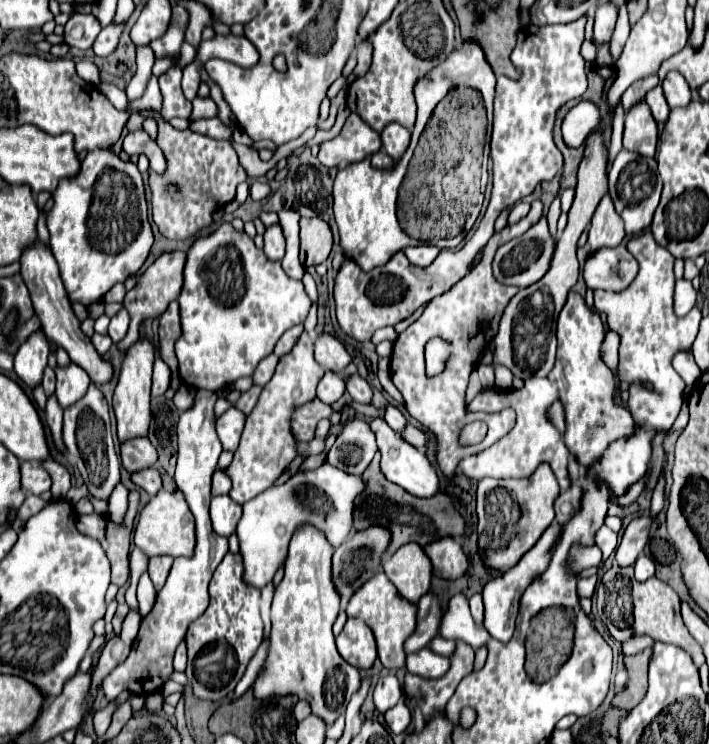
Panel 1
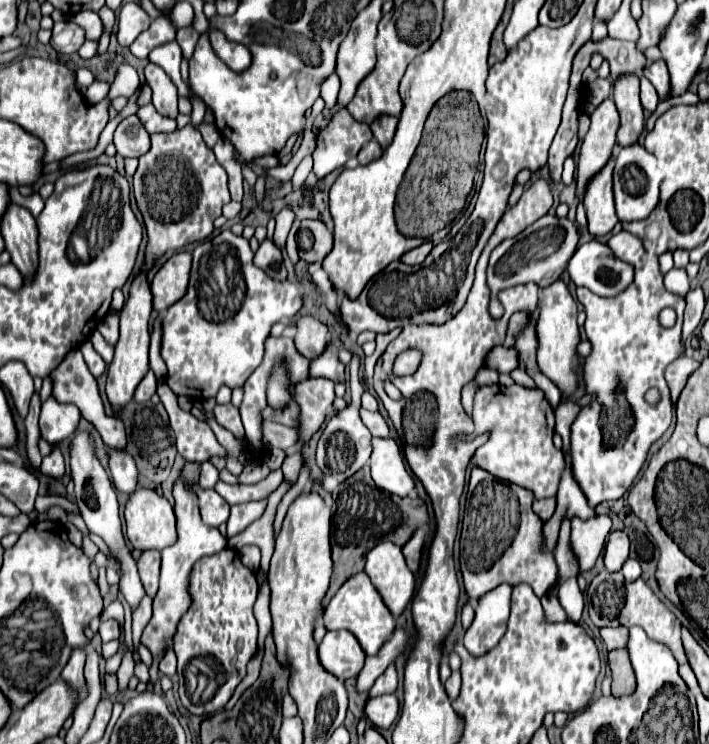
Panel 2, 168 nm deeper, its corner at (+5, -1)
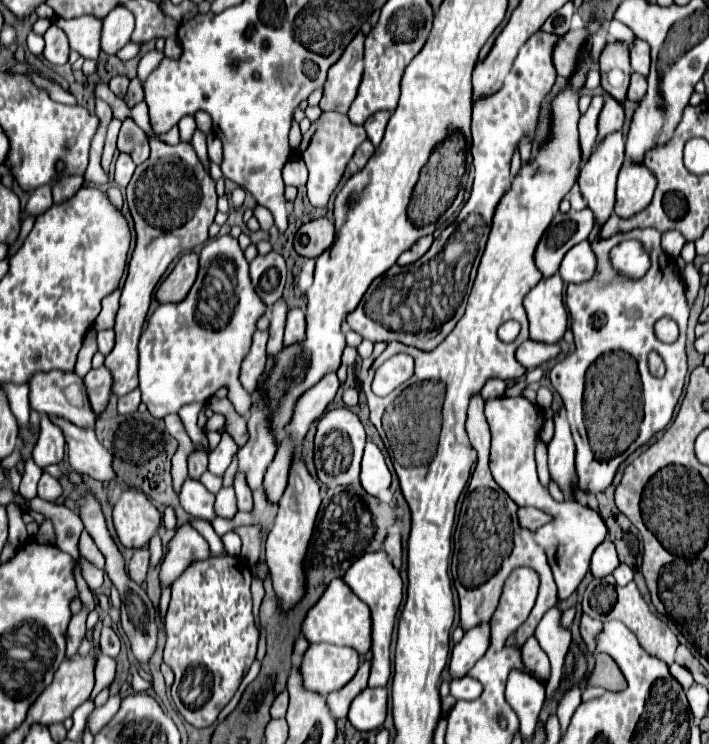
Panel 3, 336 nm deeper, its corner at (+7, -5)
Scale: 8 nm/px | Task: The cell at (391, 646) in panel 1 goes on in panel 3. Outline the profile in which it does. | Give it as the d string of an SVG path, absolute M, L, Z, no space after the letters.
M341 578L331 580L329 588L323 592L321 600L307 612L303 624L301 624L301 634L307 638L309 644L319 644L319 642L329 642L329 644L339 644L339 646L349 646L357 650L359 654L367 654L371 648L371 614L365 602L361 602Z

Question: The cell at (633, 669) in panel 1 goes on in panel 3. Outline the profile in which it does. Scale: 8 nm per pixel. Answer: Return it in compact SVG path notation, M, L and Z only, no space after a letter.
M597 654L595 656L595 668L589 674L587 684L589 686L603 686L605 690L613 690L613 692L627 688L625 676L621 674L615 660L607 654Z

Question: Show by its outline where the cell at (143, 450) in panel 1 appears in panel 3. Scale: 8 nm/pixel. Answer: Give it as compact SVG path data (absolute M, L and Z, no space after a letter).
M61 370L37 372L37 376L33 376L33 380L29 380L29 406L31 406L31 410L37 410L39 414L43 412L47 416L67 418L81 428L95 426L95 414L89 408L83 378L79 378L75 372L61 372Z

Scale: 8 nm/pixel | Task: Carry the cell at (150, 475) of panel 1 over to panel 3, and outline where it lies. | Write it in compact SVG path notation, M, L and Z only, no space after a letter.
M51 416L51 420L63 430L69 464L75 472L103 482L115 478L115 472L111 468L111 454L101 446L91 428L79 428L73 422L57 416Z

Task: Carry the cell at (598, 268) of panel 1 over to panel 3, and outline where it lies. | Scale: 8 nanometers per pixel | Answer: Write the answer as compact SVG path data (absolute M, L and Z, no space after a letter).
M587 240L571 248L565 254L561 268L559 268L559 276L563 278L565 284L585 282L593 276L593 272L595 272L595 254Z

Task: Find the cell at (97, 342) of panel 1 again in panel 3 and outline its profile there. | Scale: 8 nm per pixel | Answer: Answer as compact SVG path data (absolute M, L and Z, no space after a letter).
M101 366L97 370L89 370L89 374L83 378L93 414L99 418L101 412L105 412L109 398L113 396L113 376L109 372L109 368Z

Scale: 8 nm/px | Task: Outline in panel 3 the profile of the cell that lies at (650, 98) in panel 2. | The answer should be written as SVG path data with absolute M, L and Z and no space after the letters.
M633 72L633 74L631 74L629 92L627 92L627 100L639 102L645 92L647 92L647 78L645 78L645 76L637 76L637 72Z

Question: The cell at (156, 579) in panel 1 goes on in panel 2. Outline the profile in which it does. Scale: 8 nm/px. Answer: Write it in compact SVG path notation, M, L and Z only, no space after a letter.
M147 550L141 554L137 566L139 566L139 576L145 586L145 592L153 598L157 592L157 580L159 580L159 564L161 564L161 554L157 550Z

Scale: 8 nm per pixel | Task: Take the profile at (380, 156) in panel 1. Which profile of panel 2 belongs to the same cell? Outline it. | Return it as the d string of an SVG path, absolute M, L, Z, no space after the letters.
M371 140L369 144L365 144L365 146L361 148L357 160L359 160L359 164L369 164L371 160L377 160L381 154L383 154L383 150L381 150L379 142L377 142L377 140Z

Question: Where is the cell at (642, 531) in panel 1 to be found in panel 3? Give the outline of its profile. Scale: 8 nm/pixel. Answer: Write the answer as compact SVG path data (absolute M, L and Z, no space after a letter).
M611 540L601 542L591 556L591 574L595 578L603 578L609 576L617 566L619 566L619 558L613 542Z

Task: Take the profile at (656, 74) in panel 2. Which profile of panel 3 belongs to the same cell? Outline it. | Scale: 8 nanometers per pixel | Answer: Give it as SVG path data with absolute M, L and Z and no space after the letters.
M635 38L633 44L631 44L631 50L629 50L629 58L631 58L631 68L643 76L649 74L649 44L645 44L643 40Z

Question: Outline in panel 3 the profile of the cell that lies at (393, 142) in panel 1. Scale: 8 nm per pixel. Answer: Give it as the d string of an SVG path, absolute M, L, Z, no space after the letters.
M381 110L381 112L375 112L373 116L369 116L369 120L363 124L363 128L367 130L367 138L371 140L373 146L377 146L383 140L383 132L385 132L387 122L389 122L389 112Z

